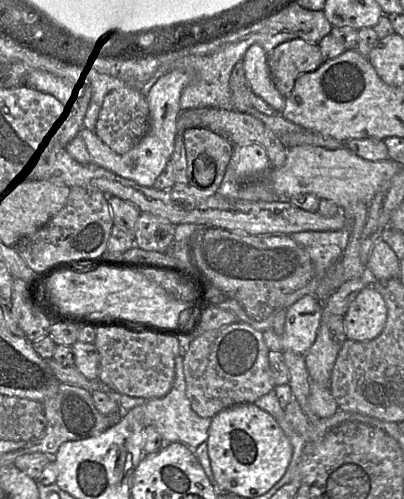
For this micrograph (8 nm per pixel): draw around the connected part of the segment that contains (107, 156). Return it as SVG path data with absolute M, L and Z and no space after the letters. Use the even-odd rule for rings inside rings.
M170 70L154 84L147 87L146 97L149 105L149 129L137 146L126 154L112 151L95 132L83 130L79 136L84 140L92 164L98 165L115 175L133 181L143 187L154 187L157 178L171 159L178 133L178 117L183 111L180 98L183 90L193 81L193 74L185 70Z

